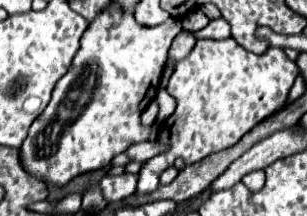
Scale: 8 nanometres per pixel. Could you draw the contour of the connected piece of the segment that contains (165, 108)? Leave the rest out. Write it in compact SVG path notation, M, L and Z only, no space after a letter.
M160 90L158 92L158 106L160 106L160 114L158 114L158 124L162 124L176 108L176 102L168 96L166 90Z

